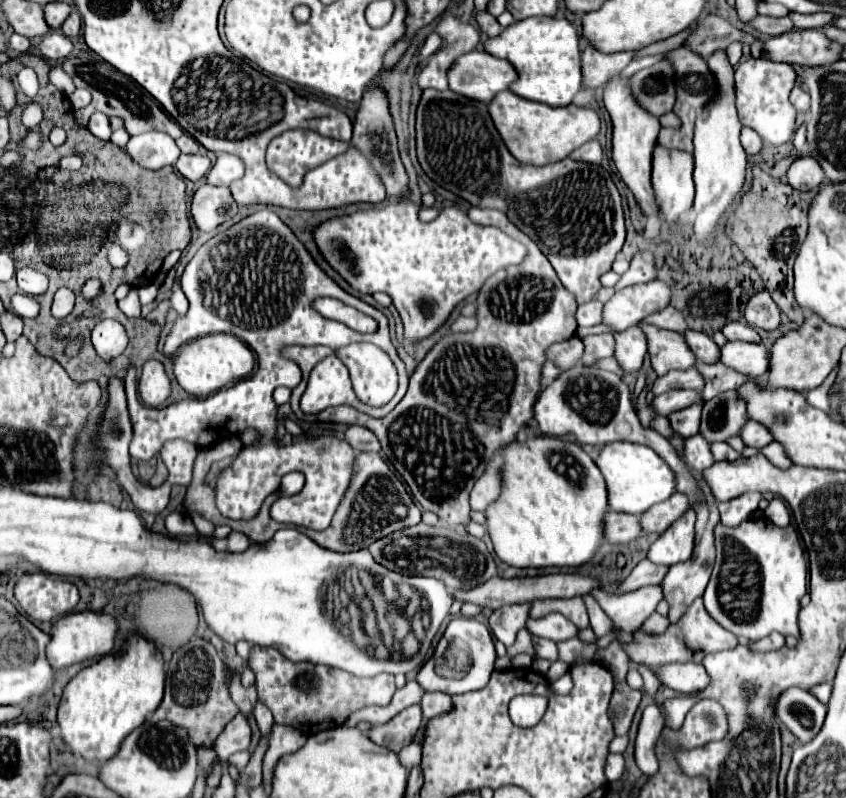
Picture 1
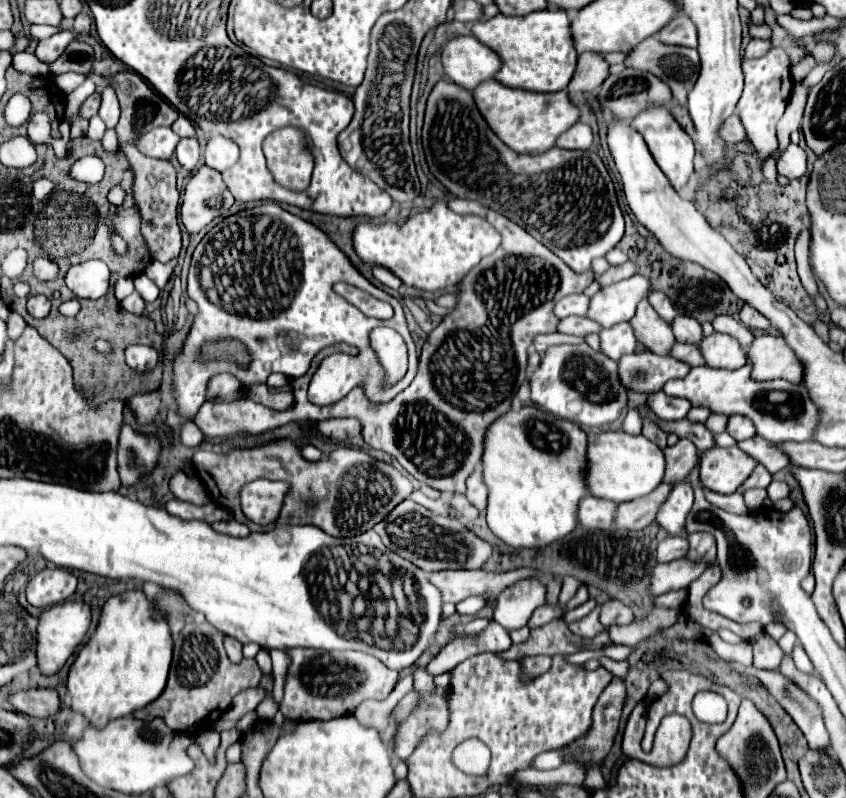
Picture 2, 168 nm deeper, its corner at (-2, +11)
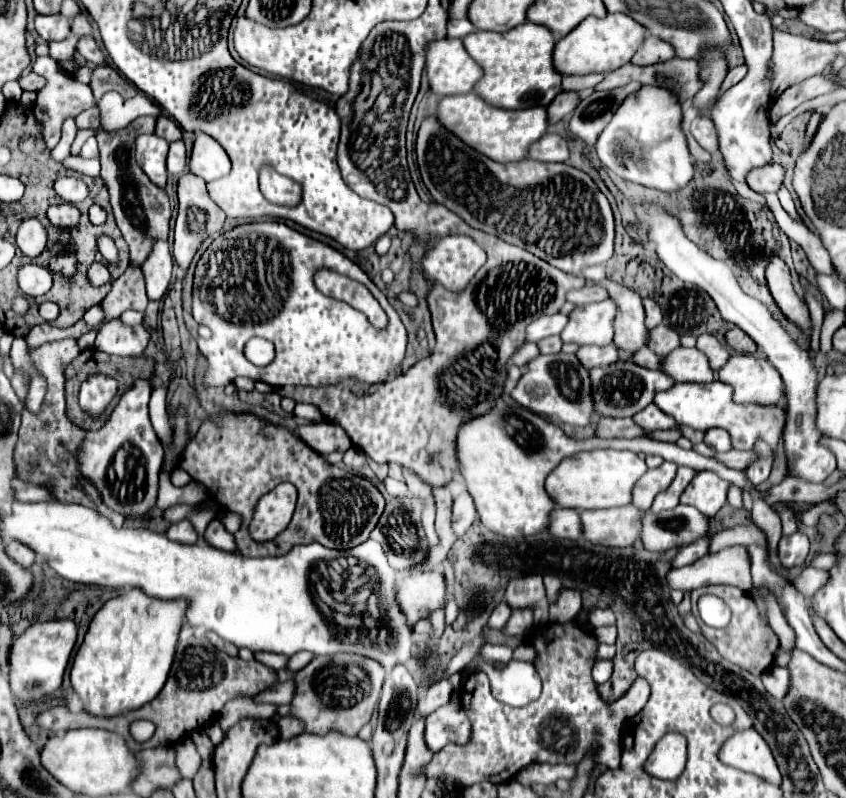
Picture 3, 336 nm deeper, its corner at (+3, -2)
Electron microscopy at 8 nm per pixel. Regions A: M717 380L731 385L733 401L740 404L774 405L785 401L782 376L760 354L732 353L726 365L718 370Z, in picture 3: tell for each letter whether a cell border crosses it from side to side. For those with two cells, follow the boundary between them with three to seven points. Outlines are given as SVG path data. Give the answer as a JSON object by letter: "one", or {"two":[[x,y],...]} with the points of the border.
{"A":"one"}

